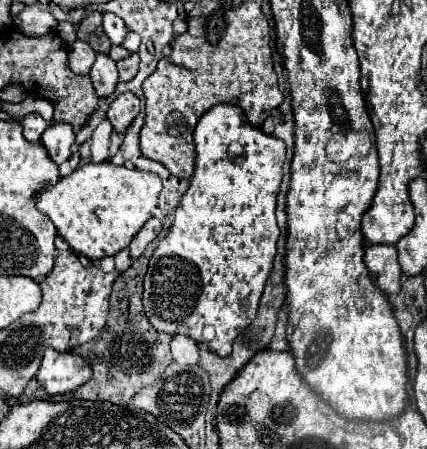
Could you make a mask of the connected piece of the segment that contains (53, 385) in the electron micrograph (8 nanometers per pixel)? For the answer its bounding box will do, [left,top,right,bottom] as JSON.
[36,348,92,394]

